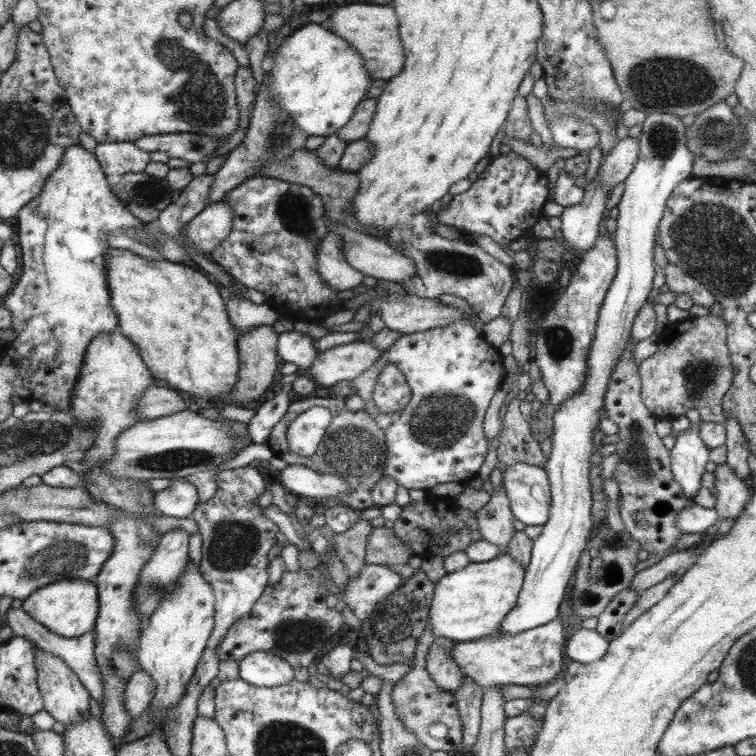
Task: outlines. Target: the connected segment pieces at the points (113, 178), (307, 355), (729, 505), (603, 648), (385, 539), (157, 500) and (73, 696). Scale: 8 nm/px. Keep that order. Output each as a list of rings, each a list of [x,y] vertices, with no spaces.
[[[129,142],[97,143],[93,149],[102,171],[106,173],[107,185],[119,182],[121,174],[127,172],[143,173],[150,162],[149,154]]]
[[[292,330],[281,332],[278,339],[278,352],[283,362],[291,362],[299,369],[309,368],[311,361],[319,355],[319,350],[313,346],[313,340],[302,333]]]
[[[727,464],[716,465],[712,472],[714,487],[717,490],[714,506],[720,519],[736,518],[749,501],[749,490],[744,479],[735,476]]]
[[[581,627],[564,645],[567,658],[582,665],[595,663],[606,654],[610,642],[600,633]]]
[[[372,528],[366,539],[365,563],[376,565],[405,565],[413,555],[410,548],[398,540],[392,530]]]
[[[171,479],[167,488],[154,492],[154,506],[159,514],[171,518],[187,518],[199,502],[198,489],[190,481]]]
[[[34,646],[34,665],[38,673],[38,690],[43,701],[43,710],[49,713],[55,721],[64,727],[75,722],[81,722],[83,716],[89,714],[89,695],[86,687],[78,679],[73,669],[61,658],[51,656],[49,652],[43,652],[41,648]]]

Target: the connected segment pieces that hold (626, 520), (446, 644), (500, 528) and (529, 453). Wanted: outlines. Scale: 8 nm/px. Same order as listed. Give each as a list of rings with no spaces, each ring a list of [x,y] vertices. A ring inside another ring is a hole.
[[[631,337],[627,339],[621,356],[611,370],[602,407],[603,416],[618,426],[613,454],[619,458],[619,463],[610,478],[619,484],[619,514],[624,531],[639,543],[639,548],[647,554],[659,554],[668,548],[674,548],[677,539],[683,534],[676,523],[679,511],[690,507],[693,502],[670,471],[670,450],[665,448],[653,427],[657,418],[641,400],[642,378],[639,376],[639,362],[634,358],[634,348],[638,342],[633,340],[635,339]]]
[[[434,636],[427,654],[425,654],[426,671],[430,672],[435,684],[446,692],[454,693],[462,680],[462,670],[451,658],[451,647],[455,640],[447,640],[443,636]]]
[[[502,483],[493,489],[488,502],[477,514],[481,539],[497,546],[501,554],[505,553],[507,544],[514,536],[514,527],[511,524],[514,515],[510,510],[510,500]]]
[[[514,399],[505,408],[503,422],[498,432],[496,460],[507,467],[513,463],[543,467],[546,457],[538,442],[531,437],[528,419],[519,412],[519,406],[520,402]]]

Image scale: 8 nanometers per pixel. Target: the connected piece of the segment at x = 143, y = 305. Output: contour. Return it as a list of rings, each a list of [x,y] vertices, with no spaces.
[[[110,248],[105,262],[111,305],[118,320],[117,332],[137,346],[153,376],[165,380],[172,390],[177,389],[186,398],[230,399],[230,392],[234,391],[238,381],[237,350],[233,324],[225,314],[225,304],[217,288],[191,267],[185,268],[165,260],[146,260],[127,250]]]

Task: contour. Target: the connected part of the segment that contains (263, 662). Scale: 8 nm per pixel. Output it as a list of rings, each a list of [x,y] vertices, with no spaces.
[[[255,651],[239,661],[238,678],[249,686],[278,687],[291,682],[293,670],[282,657],[269,651]]]

